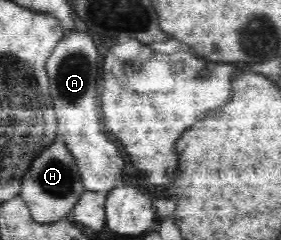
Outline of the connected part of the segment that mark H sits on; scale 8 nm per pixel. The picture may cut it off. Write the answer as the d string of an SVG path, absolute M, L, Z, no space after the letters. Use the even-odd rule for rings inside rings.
M57 141L47 146L32 160L28 174L19 186L19 195L30 210L30 218L34 222L47 224L68 219L79 197L86 191L83 186L77 161L65 148L65 143Z

